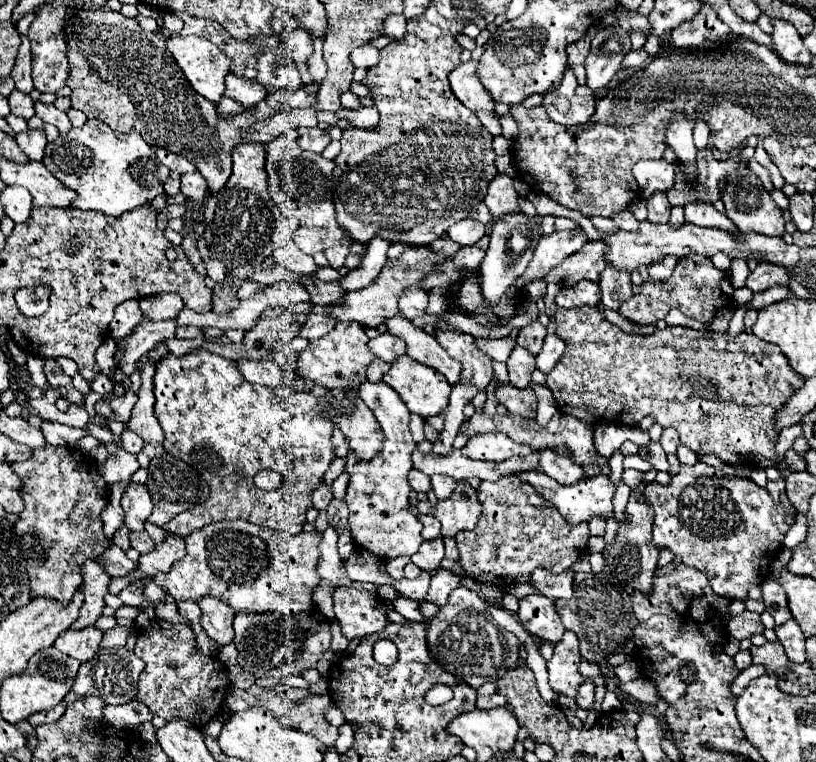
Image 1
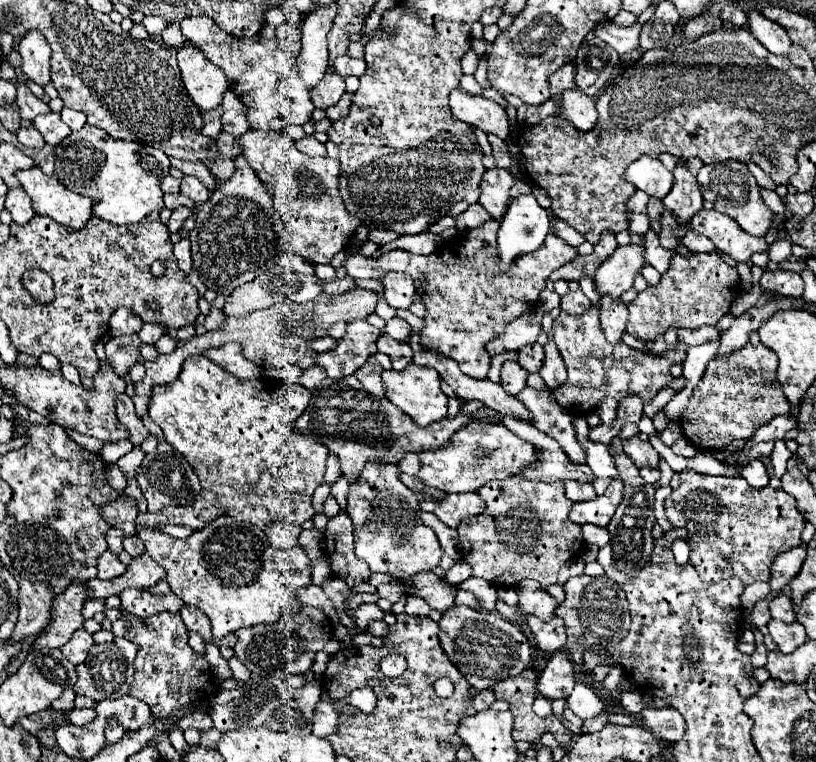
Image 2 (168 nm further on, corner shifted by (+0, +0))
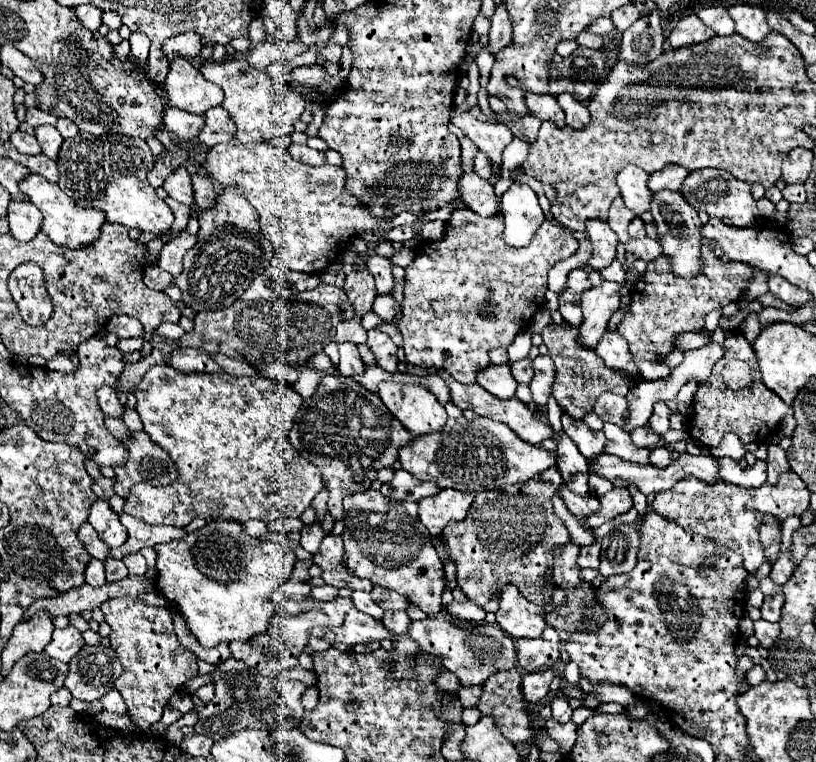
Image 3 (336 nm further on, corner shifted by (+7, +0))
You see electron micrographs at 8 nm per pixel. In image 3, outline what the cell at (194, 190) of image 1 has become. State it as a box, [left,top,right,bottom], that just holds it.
[163,169,195,205]

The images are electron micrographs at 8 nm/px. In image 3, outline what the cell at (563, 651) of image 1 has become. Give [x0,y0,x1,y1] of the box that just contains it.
[521,669,555,703]

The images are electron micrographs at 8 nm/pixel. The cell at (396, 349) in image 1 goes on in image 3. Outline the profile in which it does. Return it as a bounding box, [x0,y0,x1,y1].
[367,329,397,373]

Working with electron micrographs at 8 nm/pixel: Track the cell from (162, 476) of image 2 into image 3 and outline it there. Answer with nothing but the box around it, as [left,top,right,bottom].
[113,431,177,497]

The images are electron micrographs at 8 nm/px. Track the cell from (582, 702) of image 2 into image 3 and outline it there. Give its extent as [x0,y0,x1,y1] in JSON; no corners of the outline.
[551,697,573,723]

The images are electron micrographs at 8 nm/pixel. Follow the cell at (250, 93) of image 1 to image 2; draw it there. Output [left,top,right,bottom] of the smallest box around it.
[222,89,250,137]

